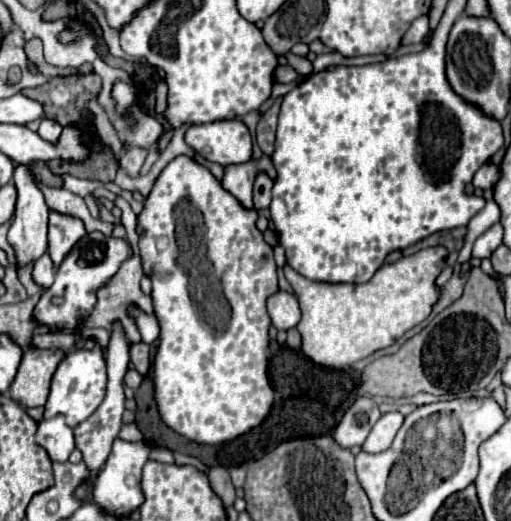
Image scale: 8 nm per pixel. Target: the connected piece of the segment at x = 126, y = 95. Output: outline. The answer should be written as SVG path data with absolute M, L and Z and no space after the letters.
M116 82L114 84L114 98L118 102L118 108L126 108L130 102L134 102L138 98L138 90L126 82Z

